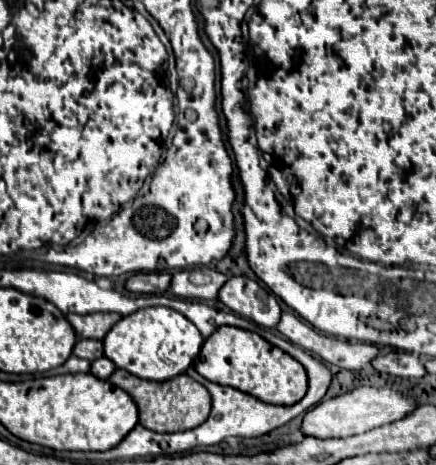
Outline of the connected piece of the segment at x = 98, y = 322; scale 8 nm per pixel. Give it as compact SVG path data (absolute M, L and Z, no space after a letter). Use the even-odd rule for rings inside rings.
M97 312L97 314L87 314L87 316L67 314L67 320L77 332L77 338L103 340L105 334L121 320L121 314L115 314L115 312Z

